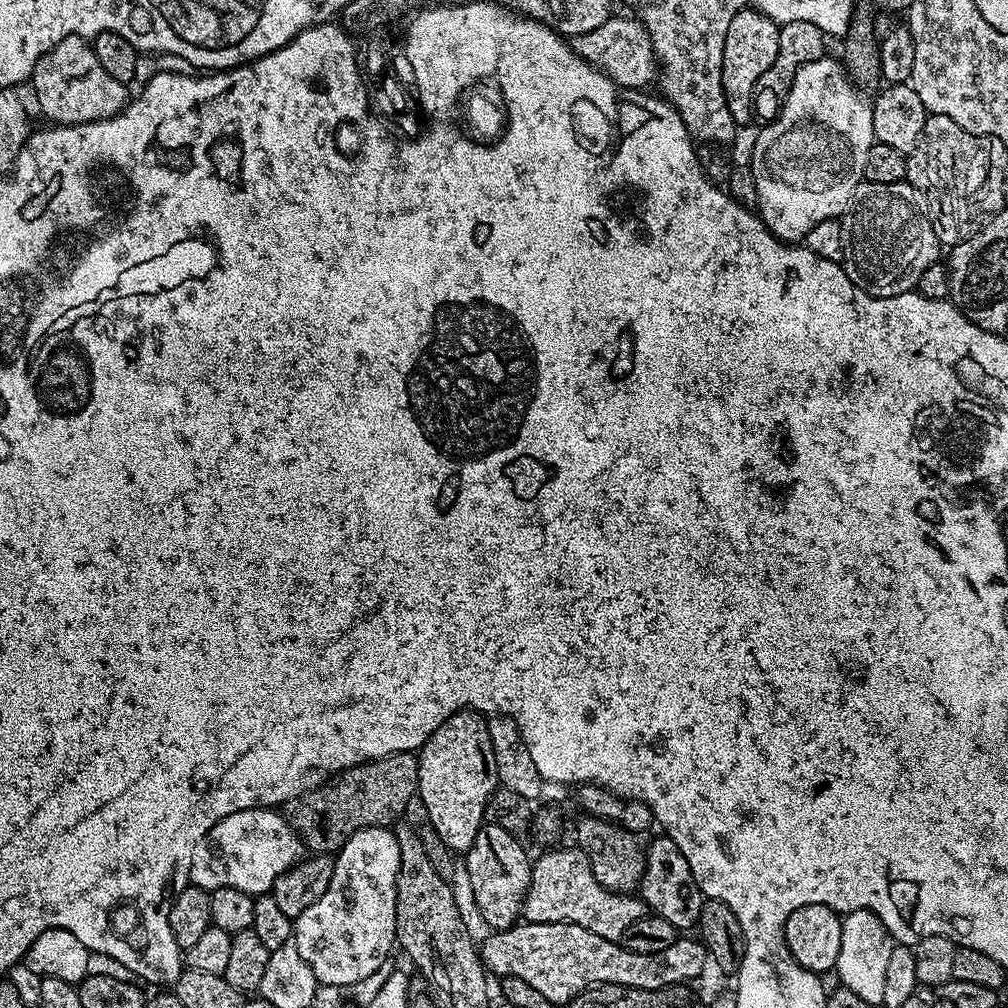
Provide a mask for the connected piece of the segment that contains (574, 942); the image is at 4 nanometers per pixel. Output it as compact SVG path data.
M517 922L510 928L496 930L492 937L484 944L482 960L489 968L497 972L497 977L513 976L522 978L522 982L530 982L542 998L554 1002L557 1006L564 1006L567 1000L572 1000L580 991L591 989L598 984L620 984L624 989L641 988L642 990L654 990L655 988L668 988L672 985L683 985L685 982L693 982L704 972L704 967L709 967L710 957L701 941L684 940L678 938L666 950L658 954L634 954L623 943L598 938L590 930L586 930L577 924L530 924Z

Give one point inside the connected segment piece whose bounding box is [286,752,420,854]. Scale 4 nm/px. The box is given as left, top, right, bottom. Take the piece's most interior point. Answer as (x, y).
(374, 795)

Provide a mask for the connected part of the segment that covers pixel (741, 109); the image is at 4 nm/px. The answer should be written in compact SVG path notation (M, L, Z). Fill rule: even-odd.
M749 6L734 14L734 22L730 22L730 30L726 30L722 84L728 109L737 125L744 126L748 119L753 119L752 95L758 78L762 78L762 74L770 70L774 58L778 58L780 27L781 25L771 20L765 12Z

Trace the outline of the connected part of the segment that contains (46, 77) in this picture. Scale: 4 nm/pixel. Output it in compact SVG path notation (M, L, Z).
M85 37L62 38L34 66L30 77L36 104L49 116L49 121L61 124L80 124L87 120L105 120L123 109L129 99L129 89L118 78L110 78L98 62L95 47Z

